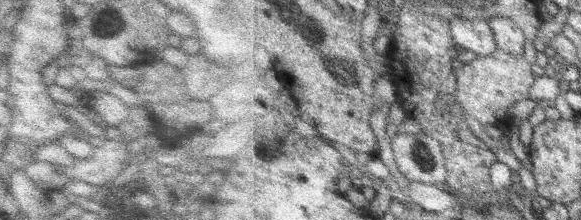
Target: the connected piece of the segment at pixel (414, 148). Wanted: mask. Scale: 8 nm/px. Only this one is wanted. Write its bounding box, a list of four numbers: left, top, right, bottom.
[392,131,449,184]

